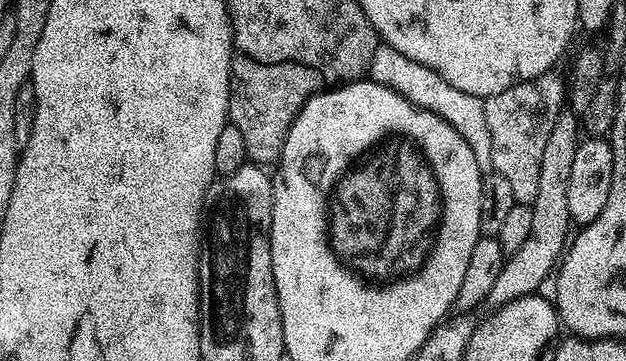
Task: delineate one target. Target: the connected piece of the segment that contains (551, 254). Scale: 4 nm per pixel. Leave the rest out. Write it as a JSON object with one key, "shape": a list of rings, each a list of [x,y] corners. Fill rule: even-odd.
{"shape":[[[570,109],[560,111],[559,119],[553,125],[553,133],[549,133],[549,141],[545,141],[537,197],[529,205],[533,213],[533,226],[529,229],[529,237],[525,237],[525,245],[521,245],[517,253],[506,256],[501,277],[497,277],[493,289],[487,294],[488,304],[502,305],[526,295],[536,294],[541,281],[552,274],[560,262],[573,231],[569,213],[569,176],[573,170],[573,160],[580,142],[581,123],[576,112]]]}

